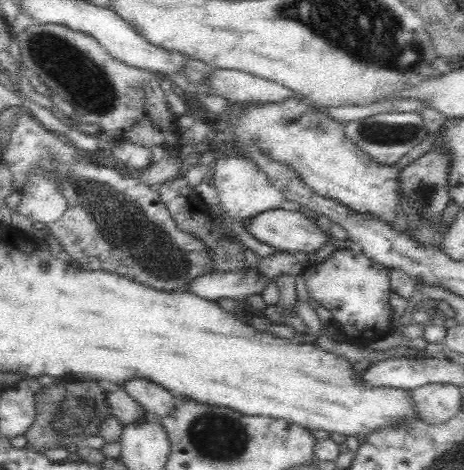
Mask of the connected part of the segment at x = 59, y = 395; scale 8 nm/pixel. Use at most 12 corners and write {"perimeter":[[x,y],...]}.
{"perimeter":[[87,380],[41,385],[24,434],[41,451],[98,435],[113,416]]}

